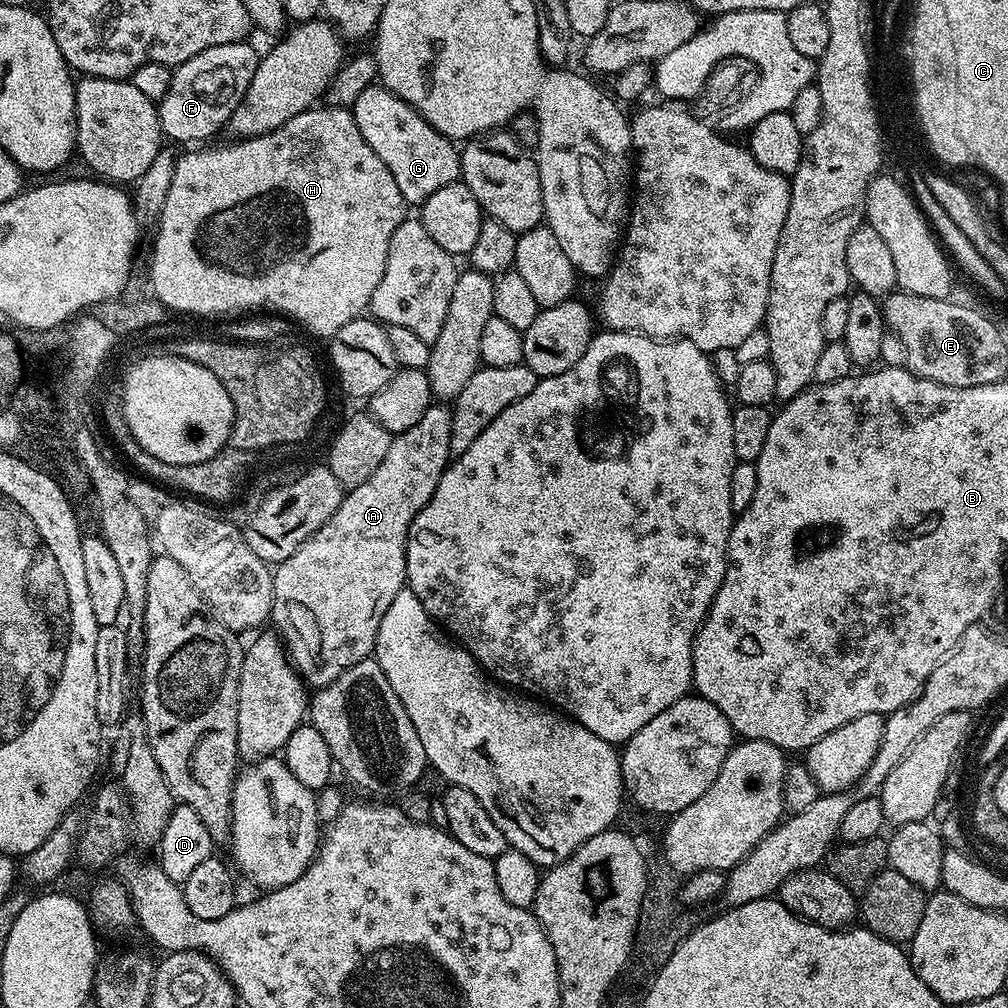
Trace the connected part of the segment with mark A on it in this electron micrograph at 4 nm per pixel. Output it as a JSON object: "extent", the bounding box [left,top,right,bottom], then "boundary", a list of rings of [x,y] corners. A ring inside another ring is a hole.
{"extent":[270,402,452,689],"boundary":[[[434,402],[426,410],[426,414],[422,414],[422,419],[415,426],[410,426],[410,430],[395,433],[390,450],[386,450],[386,458],[382,458],[382,463],[378,465],[378,470],[374,470],[374,474],[370,474],[370,478],[366,478],[366,482],[347,489],[343,502],[338,506],[338,510],[334,510],[332,517],[314,535],[306,538],[306,542],[302,542],[302,546],[298,546],[298,550],[294,550],[294,554],[290,554],[290,558],[286,558],[281,564],[275,565],[272,573],[272,615],[270,617],[270,624],[278,633],[281,641],[286,645],[288,659],[291,660],[292,667],[297,672],[303,674],[302,679],[309,689],[325,688],[330,682],[334,682],[334,678],[338,678],[338,674],[342,674],[347,668],[354,666],[358,662],[369,659],[375,653],[378,626],[382,626],[382,614],[386,614],[386,610],[390,610],[390,602],[394,602],[396,595],[406,587],[408,531],[418,514],[418,510],[422,510],[422,506],[426,506],[430,502],[430,498],[434,494],[442,474],[448,469],[450,463],[450,457],[452,456],[452,451],[450,450],[451,421],[451,407],[444,402]],[[308,652],[312,655],[313,672],[307,673]]]}

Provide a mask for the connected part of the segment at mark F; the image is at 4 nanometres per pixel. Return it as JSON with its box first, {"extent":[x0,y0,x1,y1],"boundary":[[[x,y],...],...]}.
{"extent":[160,42,258,144],"boundary":[[[226,42],[212,45],[202,54],[194,54],[186,62],[172,68],[170,90],[160,101],[160,131],[169,141],[188,144],[191,140],[208,142],[219,128],[223,129],[242,102],[256,73],[258,52],[248,42]]]}

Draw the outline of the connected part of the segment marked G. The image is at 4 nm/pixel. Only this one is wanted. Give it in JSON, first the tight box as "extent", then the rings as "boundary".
{"extent":[350,86,461,206],"boundary":[[[371,86],[363,90],[350,111],[370,150],[374,150],[374,154],[386,162],[386,170],[394,174],[394,182],[398,182],[398,190],[402,190],[405,205],[422,206],[430,194],[461,179],[457,145],[438,134],[438,130],[434,130],[434,126],[430,126],[430,122],[426,122],[418,110],[411,108],[387,88]]]}

